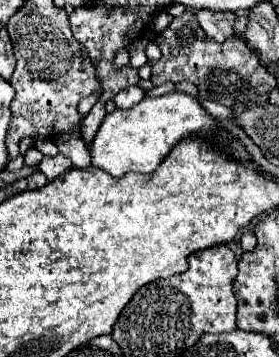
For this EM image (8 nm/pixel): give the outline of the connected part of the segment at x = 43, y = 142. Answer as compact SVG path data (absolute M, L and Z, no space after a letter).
M41 137L33 139L34 145L44 156L56 156L59 153L58 148L50 139L43 139Z

